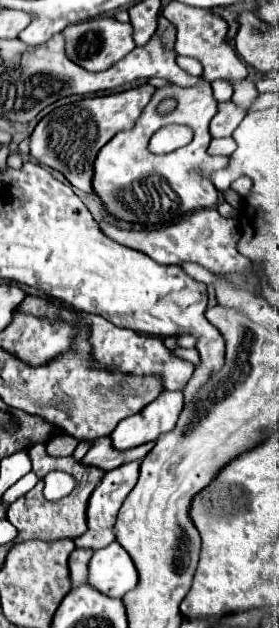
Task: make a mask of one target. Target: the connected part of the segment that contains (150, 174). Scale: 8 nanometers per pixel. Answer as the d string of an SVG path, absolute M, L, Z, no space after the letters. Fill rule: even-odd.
M207 81L197 87L177 87L169 85L157 89L149 101L143 115L137 119L135 127L129 131L117 133L99 153L93 163L93 193L101 199L105 211L121 221L137 223L143 229L159 229L171 223L177 223L185 215L215 207L219 201L219 191L209 181L209 173L223 169L229 163L229 157L211 157L207 147L211 141L209 121L217 113L217 101L213 99L211 85ZM165 99L175 99L177 107L171 113L161 115L157 111L159 103ZM167 125L187 125L193 129L193 141L173 153L153 155L149 147L151 135Z

